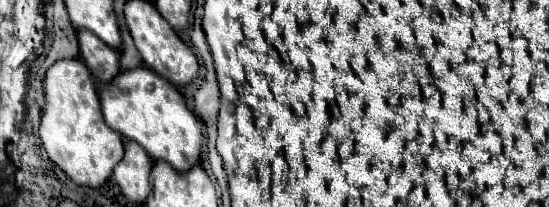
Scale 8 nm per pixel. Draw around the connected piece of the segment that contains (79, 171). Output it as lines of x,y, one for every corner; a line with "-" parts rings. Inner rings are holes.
80,59
56,61
46,73
44,93
46,107
42,111
40,139
50,161
76,185
102,187
110,179
118,159
122,159
124,139
104,123
98,91
88,67

